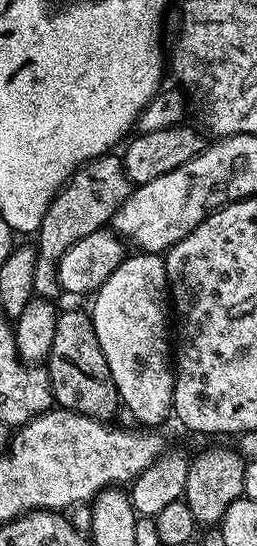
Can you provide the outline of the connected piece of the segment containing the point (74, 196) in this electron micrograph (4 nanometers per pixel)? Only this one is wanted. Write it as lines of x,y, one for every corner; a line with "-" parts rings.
116,154
99,156
97,160
83,164
68,179
68,183
52,199
52,205
46,210
46,218
42,218
39,229
34,236
36,249
35,295
50,301
55,301
61,295
58,274
56,273
60,259
66,254
66,250
70,250
70,246
74,246
74,242
86,238
86,234
94,234
107,229
116,217
116,211
120,209
122,202
126,202
126,198
132,193
133,187
132,181
124,172
123,159

